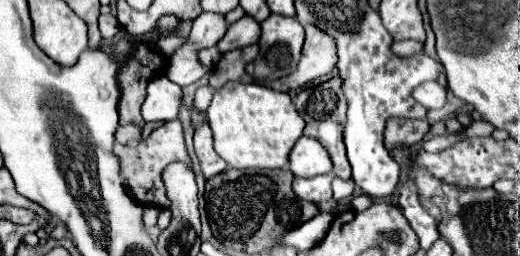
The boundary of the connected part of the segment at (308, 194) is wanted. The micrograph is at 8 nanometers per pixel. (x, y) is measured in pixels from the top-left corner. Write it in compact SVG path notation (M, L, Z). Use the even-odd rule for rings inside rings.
M332 173L312 177L312 179L294 179L292 189L294 189L296 197L318 205L318 203L326 203L332 199L330 183L332 183Z

